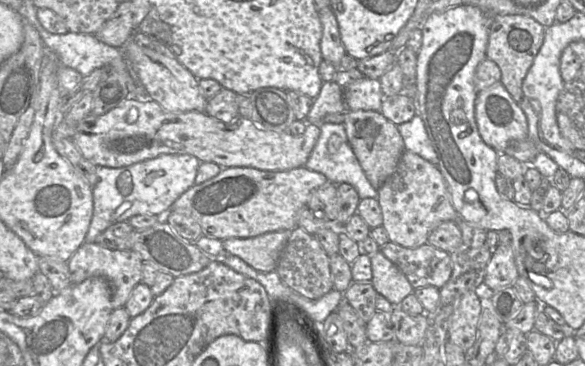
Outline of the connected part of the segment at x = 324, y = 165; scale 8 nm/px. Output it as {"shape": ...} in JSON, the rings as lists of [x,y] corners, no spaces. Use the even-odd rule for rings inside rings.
{"shape":[[[322,122],[319,126],[319,138],[304,167],[322,173],[335,185],[340,183],[352,185],[360,199],[377,198],[378,190],[370,184],[355,156],[348,142],[344,124]],[[332,136],[341,139],[340,147],[334,154],[328,152],[328,142]]]}

